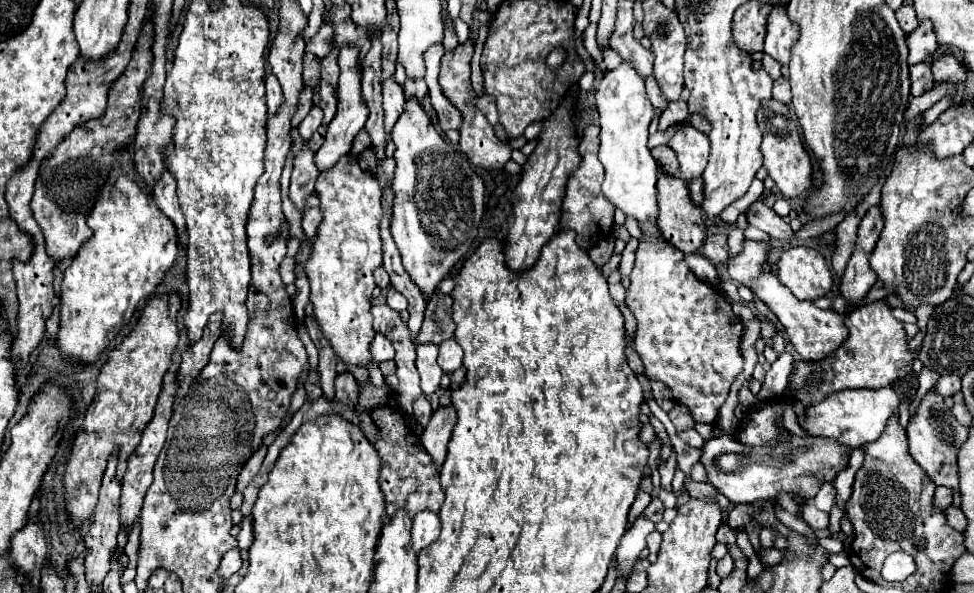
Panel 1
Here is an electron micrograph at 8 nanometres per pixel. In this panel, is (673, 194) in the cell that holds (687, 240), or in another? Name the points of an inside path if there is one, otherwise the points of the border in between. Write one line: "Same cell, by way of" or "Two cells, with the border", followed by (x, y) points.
Same cell, by way of (685, 216)

